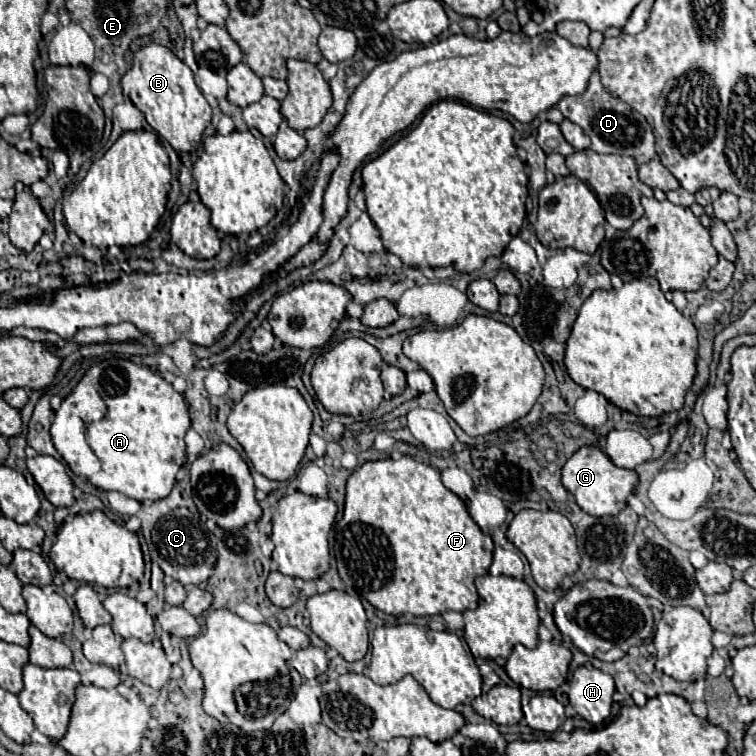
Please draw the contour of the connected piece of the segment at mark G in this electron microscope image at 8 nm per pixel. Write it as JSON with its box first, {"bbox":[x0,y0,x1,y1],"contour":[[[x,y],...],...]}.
{"bbox":[561,447,637,517],"contour":[[[579,447],[563,465],[561,473],[563,487],[575,497],[577,505],[595,517],[617,515],[625,505],[629,493],[633,493],[637,485],[637,473],[629,469],[619,469],[613,461],[597,447]]]}

